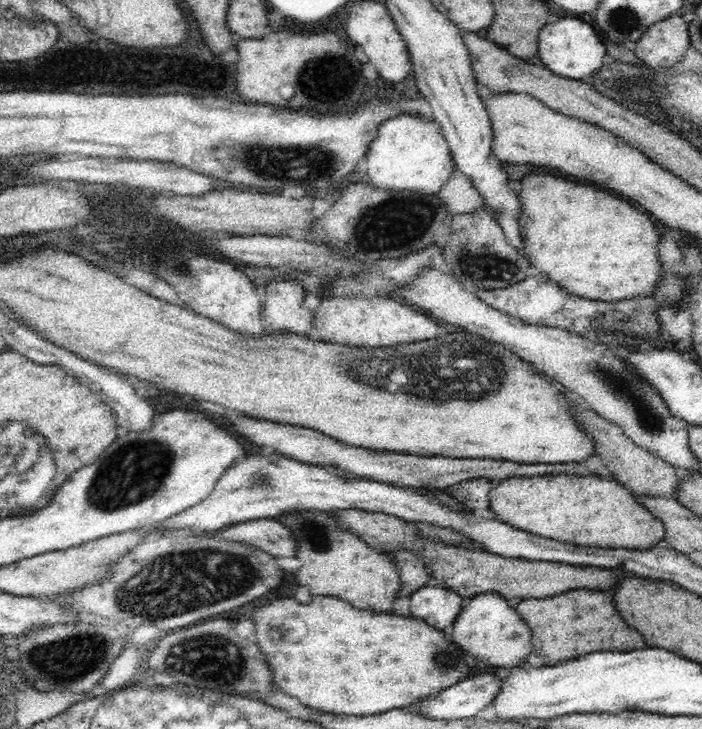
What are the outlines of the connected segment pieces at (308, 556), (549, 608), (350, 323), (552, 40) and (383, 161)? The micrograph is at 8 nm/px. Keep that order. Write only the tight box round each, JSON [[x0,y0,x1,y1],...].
[[278,511,401,612],[515,590,646,666],[313,296,440,348],[538,16,606,81],[364,114,454,198]]

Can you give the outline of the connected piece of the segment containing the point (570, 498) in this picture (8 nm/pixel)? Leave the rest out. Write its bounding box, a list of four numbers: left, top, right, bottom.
[453,474,665,550]

